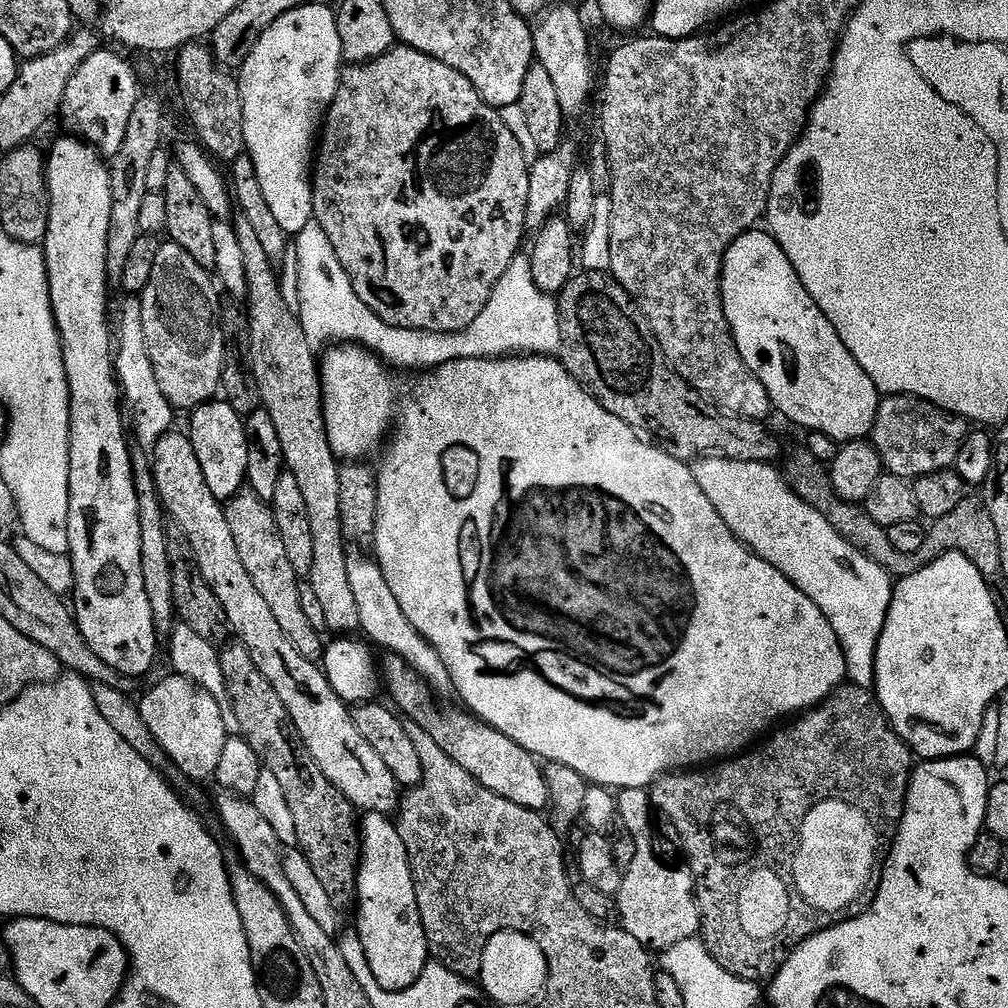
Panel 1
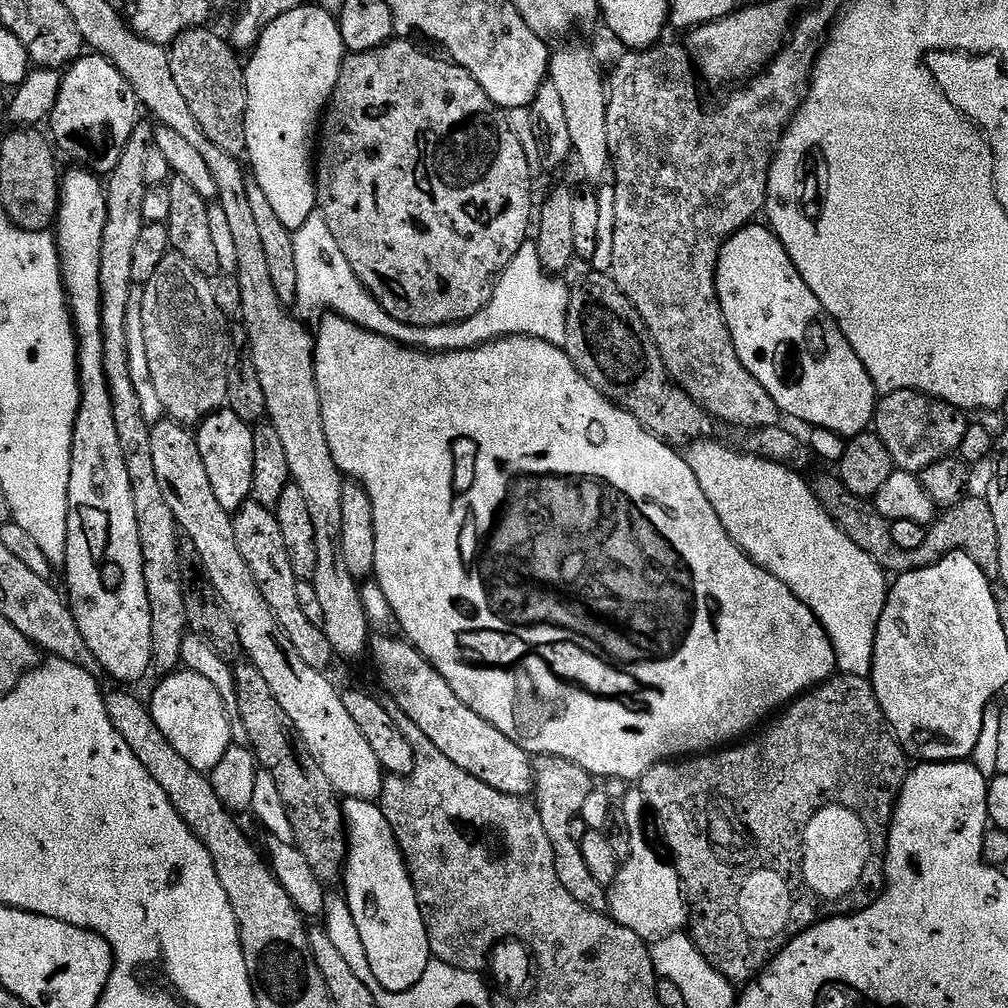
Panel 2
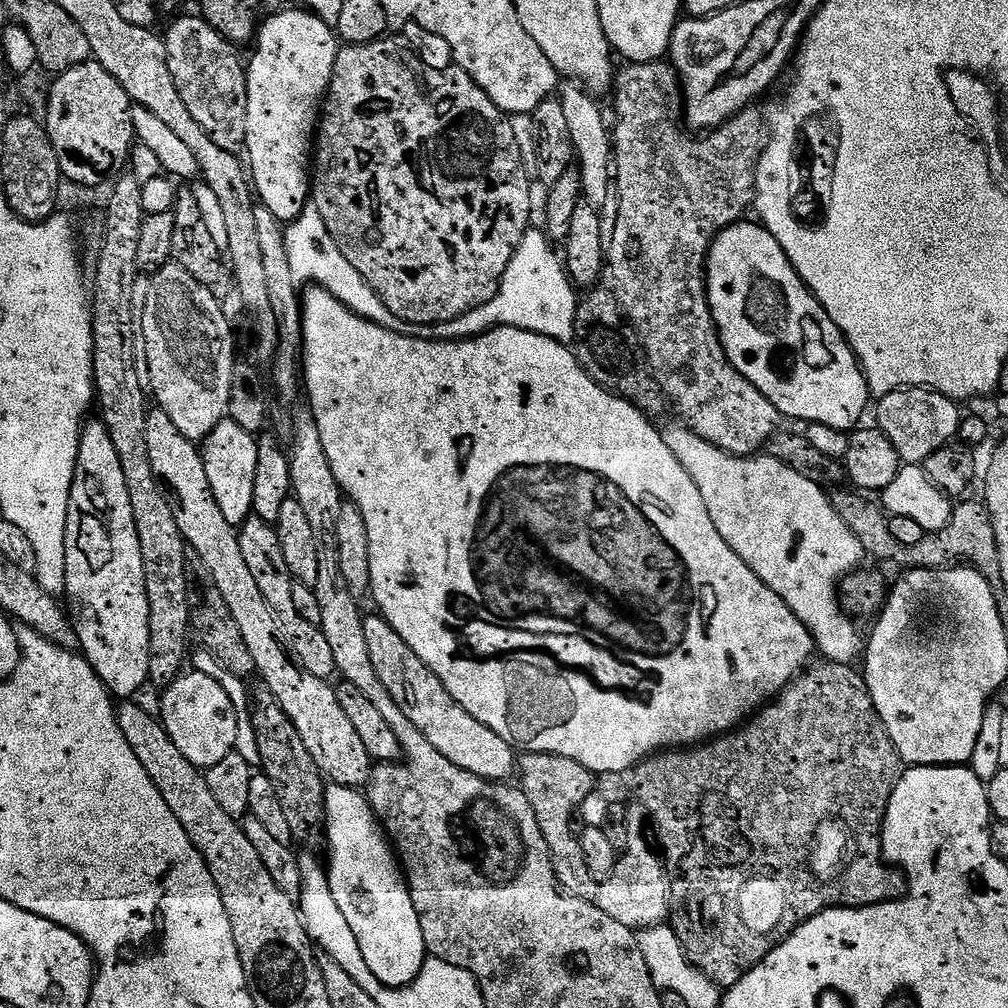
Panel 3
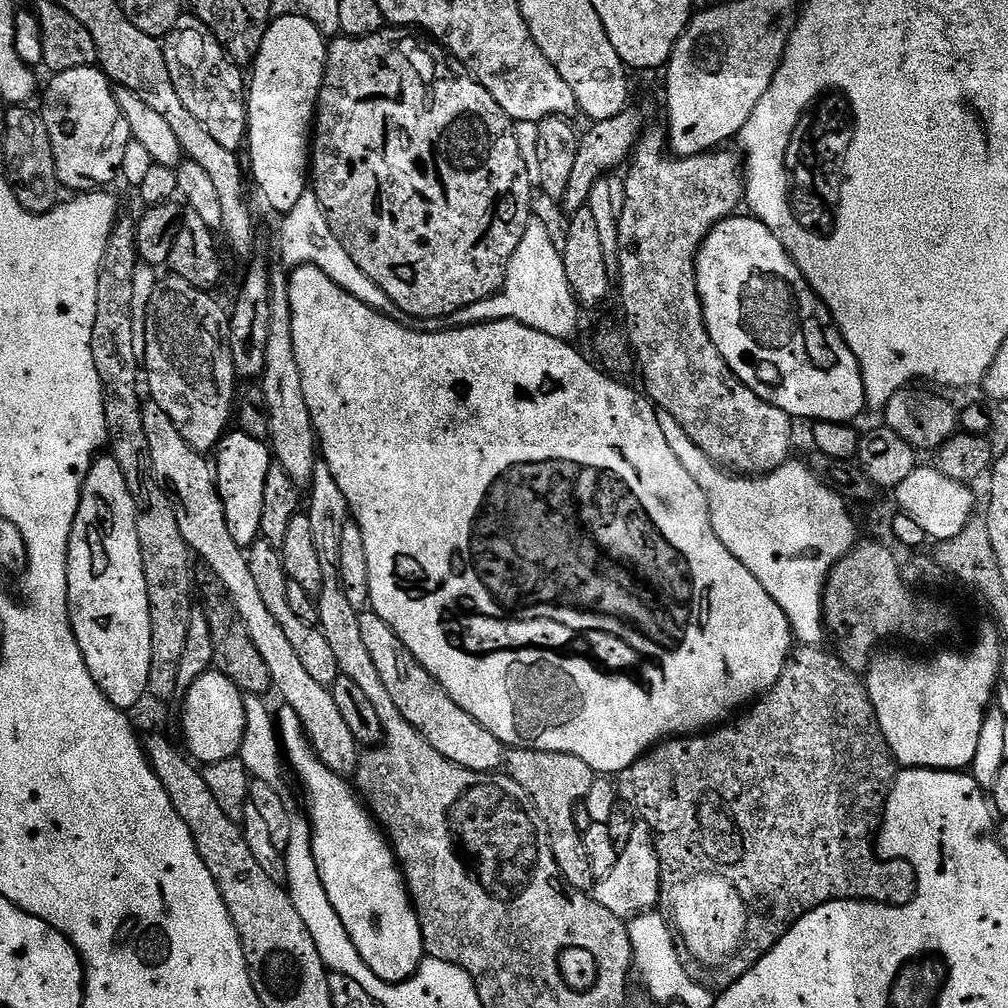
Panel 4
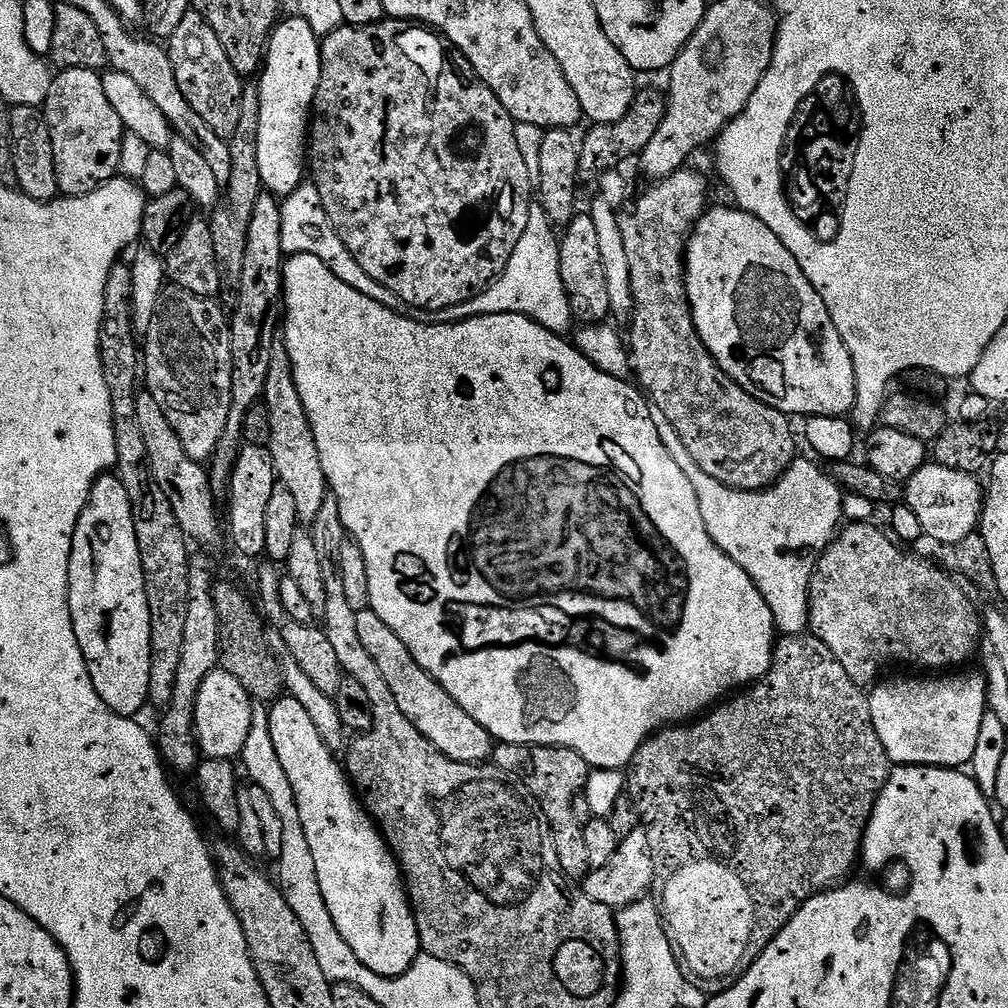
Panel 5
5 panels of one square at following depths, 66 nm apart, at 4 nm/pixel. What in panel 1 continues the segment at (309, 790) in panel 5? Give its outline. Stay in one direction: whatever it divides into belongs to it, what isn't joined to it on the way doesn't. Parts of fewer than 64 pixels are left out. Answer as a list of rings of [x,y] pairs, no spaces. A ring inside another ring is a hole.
[[[383,812],[367,813],[360,824],[360,873],[356,879],[356,894],[360,908],[356,916],[356,928],[360,931],[358,944],[366,950],[366,962],[370,962],[371,976],[378,978],[378,986],[387,992],[400,992],[411,986],[422,974],[422,970],[428,967],[430,953],[418,910],[406,846],[402,846],[402,838],[395,823]]]

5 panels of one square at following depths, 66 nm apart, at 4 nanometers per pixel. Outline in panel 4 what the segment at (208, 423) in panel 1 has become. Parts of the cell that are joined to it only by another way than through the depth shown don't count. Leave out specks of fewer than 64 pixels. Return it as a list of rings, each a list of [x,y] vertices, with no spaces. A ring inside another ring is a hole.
[[[232,430],[220,439],[215,449],[214,471],[216,489],[222,498],[222,506],[226,510],[226,527],[230,530],[230,538],[238,542],[245,550],[252,547],[253,542],[261,539],[262,501],[266,498],[266,474],[274,466],[271,447],[265,441],[250,438],[250,434]]]

